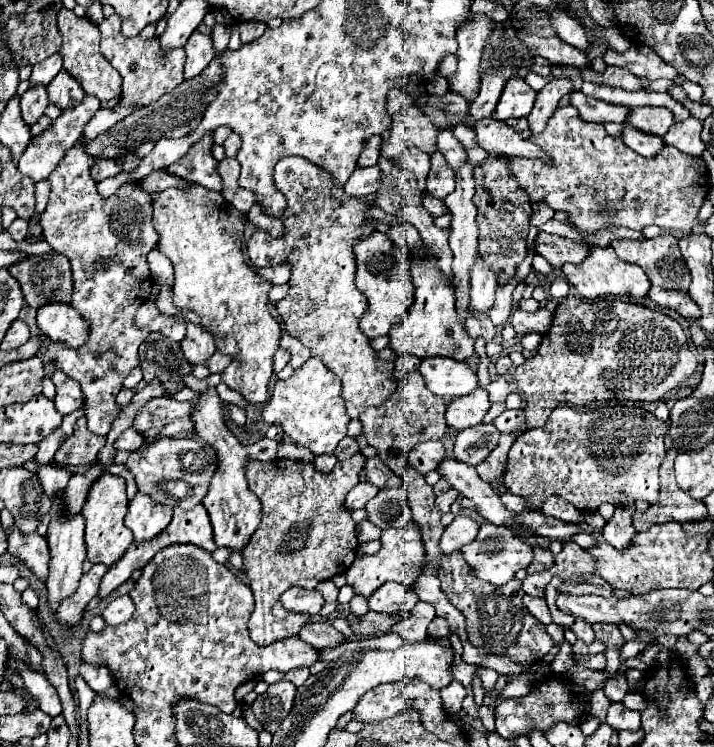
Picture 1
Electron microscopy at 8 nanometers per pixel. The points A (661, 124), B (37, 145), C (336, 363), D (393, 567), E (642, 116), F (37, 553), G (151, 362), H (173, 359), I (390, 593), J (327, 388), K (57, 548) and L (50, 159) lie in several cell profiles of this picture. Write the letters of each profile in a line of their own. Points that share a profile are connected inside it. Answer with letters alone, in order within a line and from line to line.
A E
B L
C
D
F
G H
I
J
K

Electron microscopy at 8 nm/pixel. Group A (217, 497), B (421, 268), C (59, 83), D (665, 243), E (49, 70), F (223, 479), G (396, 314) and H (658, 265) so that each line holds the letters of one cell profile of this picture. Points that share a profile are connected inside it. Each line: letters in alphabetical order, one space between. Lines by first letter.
A F
B
C
D H
E
G

